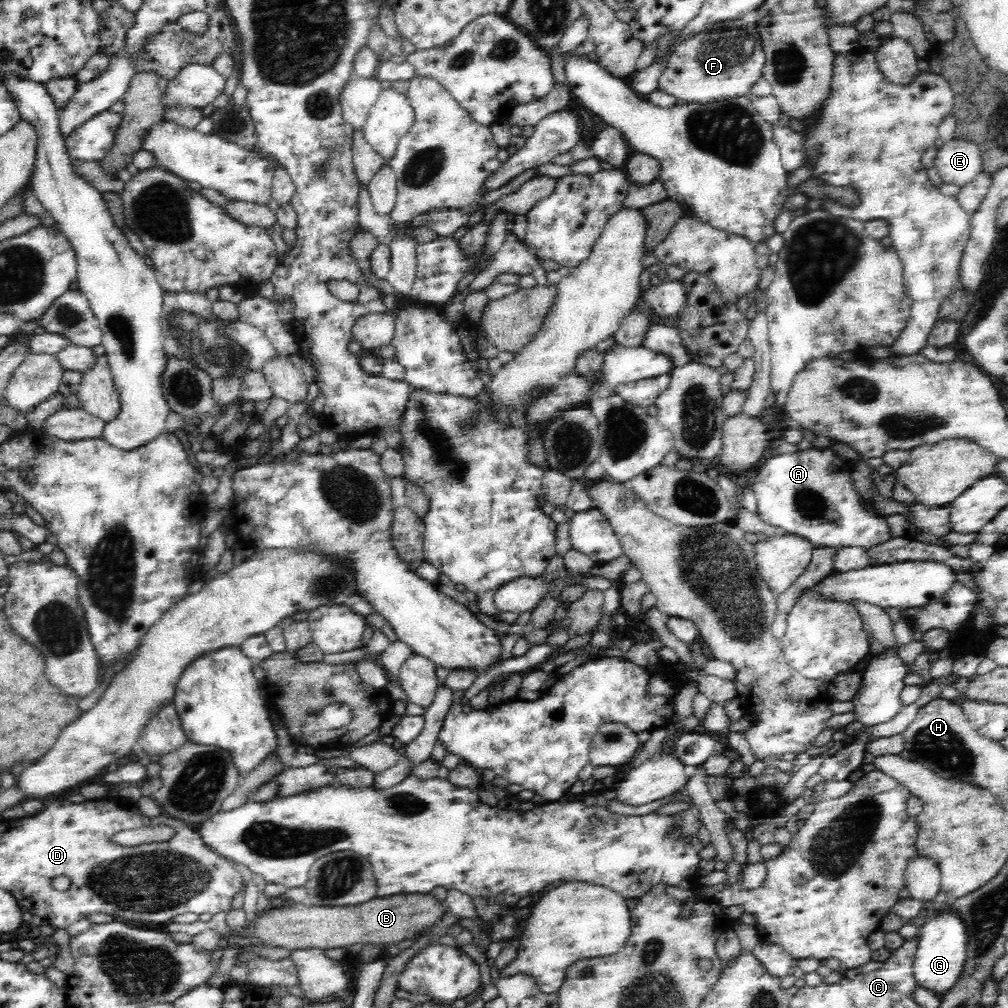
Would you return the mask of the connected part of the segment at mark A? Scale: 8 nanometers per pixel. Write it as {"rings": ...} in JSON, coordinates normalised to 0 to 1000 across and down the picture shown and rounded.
{"rings":[[[823,443],[790,446],[759,456],[748,474],[751,511],[756,518],[775,524],[778,530],[802,535],[809,543],[852,542],[858,547],[885,534],[877,512],[868,512],[851,491],[838,455]]]}

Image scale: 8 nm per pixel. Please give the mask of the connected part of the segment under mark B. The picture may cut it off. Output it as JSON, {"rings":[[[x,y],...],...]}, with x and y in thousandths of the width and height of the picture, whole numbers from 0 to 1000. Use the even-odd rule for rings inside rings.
{"rings":[[[429,886],[374,889],[351,899],[304,899],[301,895],[292,896],[272,903],[266,901],[266,905],[256,911],[252,931],[289,943],[345,940],[348,937],[390,938],[403,931],[409,932],[423,921],[429,921],[442,905],[444,900],[440,894],[435,894]]]}

